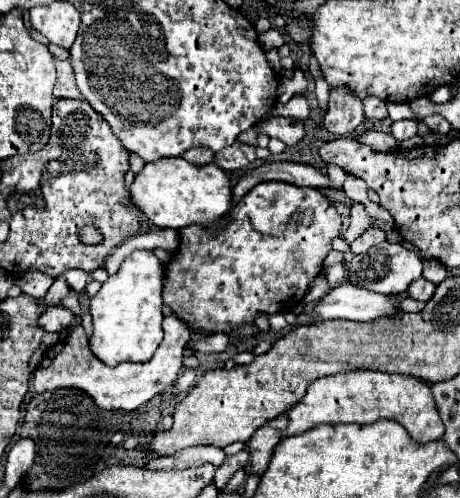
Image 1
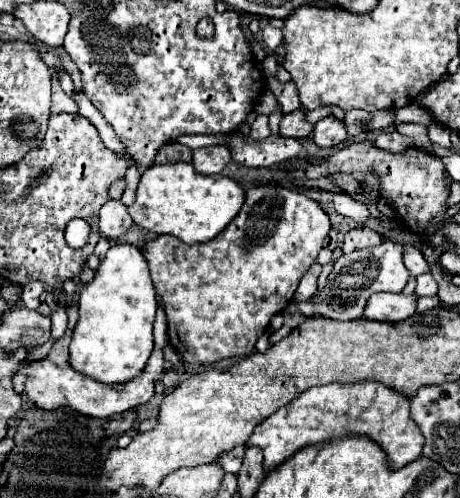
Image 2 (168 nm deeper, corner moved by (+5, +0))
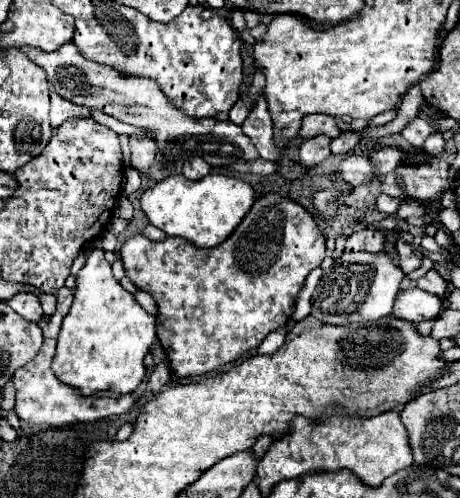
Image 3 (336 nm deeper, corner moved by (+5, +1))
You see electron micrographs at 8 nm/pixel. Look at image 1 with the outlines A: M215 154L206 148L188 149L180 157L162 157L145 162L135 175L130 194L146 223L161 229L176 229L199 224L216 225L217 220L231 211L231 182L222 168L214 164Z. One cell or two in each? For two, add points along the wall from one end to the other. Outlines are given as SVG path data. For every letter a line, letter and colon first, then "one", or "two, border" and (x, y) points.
A: two, border (181, 156), (192, 163), (213, 163)

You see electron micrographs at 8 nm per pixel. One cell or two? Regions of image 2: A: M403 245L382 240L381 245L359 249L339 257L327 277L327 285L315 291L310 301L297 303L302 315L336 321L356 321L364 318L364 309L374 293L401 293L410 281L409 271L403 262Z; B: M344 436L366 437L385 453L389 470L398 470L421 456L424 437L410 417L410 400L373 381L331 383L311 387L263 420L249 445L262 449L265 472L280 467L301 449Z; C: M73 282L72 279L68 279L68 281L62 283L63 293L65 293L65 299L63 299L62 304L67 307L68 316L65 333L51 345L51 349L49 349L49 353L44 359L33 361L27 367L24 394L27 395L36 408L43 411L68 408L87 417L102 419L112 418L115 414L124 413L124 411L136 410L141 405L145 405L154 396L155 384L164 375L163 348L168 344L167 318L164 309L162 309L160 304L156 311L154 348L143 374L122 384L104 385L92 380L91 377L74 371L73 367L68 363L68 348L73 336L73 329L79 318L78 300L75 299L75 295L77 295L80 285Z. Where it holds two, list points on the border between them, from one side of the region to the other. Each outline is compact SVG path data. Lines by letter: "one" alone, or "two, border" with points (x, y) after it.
A: one
B: one
C: one

